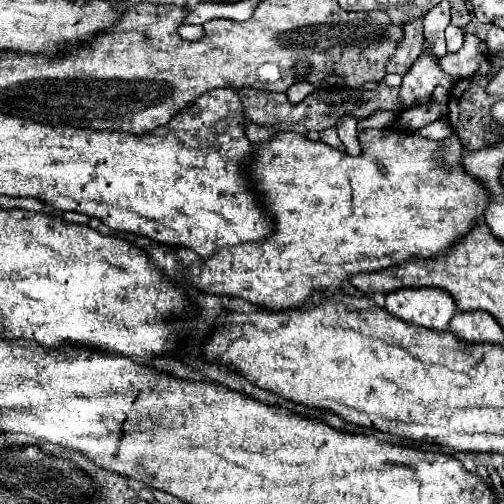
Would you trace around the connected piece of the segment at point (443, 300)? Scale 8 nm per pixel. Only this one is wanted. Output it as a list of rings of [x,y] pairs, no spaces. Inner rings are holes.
[[[436,287],[396,289],[386,295],[386,311],[412,325],[446,331],[456,303],[448,291]]]

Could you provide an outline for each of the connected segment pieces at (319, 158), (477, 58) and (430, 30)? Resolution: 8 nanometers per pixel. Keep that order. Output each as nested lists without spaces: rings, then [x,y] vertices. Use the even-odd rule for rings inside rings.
[[[364,129],[364,131],[358,131],[358,141],[360,141],[360,155],[358,157],[352,157],[344,151],[338,151],[338,149],[332,149],[330,145],[322,143],[322,141],[310,141],[306,135],[300,135],[300,133],[284,133],[284,131],[278,131],[272,135],[270,141],[266,143],[258,143],[254,145],[252,149],[252,157],[248,161],[248,165],[244,167],[244,179],[250,183],[250,189],[256,197],[256,201],[260,203],[260,207],[270,215],[270,219],[274,221],[274,231],[270,237],[266,237],[264,241],[258,241],[258,243],[242,243],[242,245],[236,245],[236,247],[224,247],[224,249],[218,249],[210,259],[206,259],[206,271],[202,271],[200,265],[194,265],[190,269],[184,269],[184,279],[196,287],[198,291],[202,293],[210,293],[210,295],[226,295],[226,297],[240,297],[240,299],[246,299],[262,309],[268,309],[268,311],[282,311],[282,309],[292,309],[300,303],[304,303],[314,291],[336,291],[340,289],[342,281],[346,281],[352,273],[360,273],[360,271],[380,271],[380,269],[386,269],[390,265],[400,265],[404,263],[408,257],[412,255],[418,255],[418,257],[434,257],[438,253],[444,253],[448,247],[452,247],[462,235],[468,233],[468,229],[476,223],[476,219],[482,217],[484,213],[484,207],[488,203],[488,193],[484,191],[484,187],[472,179],[470,175],[464,173],[464,169],[460,167],[460,139],[456,133],[452,133],[448,139],[444,141],[430,141],[430,139],[424,139],[416,133],[410,133],[410,131],[402,131],[402,129]],[[438,147],[446,147],[446,155],[444,155],[444,161],[436,161],[432,159],[432,153],[438,149]]]
[[[466,35],[464,39],[464,45],[458,53],[454,55],[446,55],[444,59],[440,59],[440,69],[448,75],[452,75],[454,79],[464,79],[464,77],[470,77],[476,73],[478,65],[488,57],[486,53],[486,47],[484,43],[474,37],[474,35]]]
[[[442,1],[438,3],[434,9],[430,9],[424,19],[424,39],[426,39],[426,47],[432,49],[432,53],[436,53],[436,57],[444,57],[446,55],[446,43],[444,43],[444,29],[450,23],[450,3]]]

